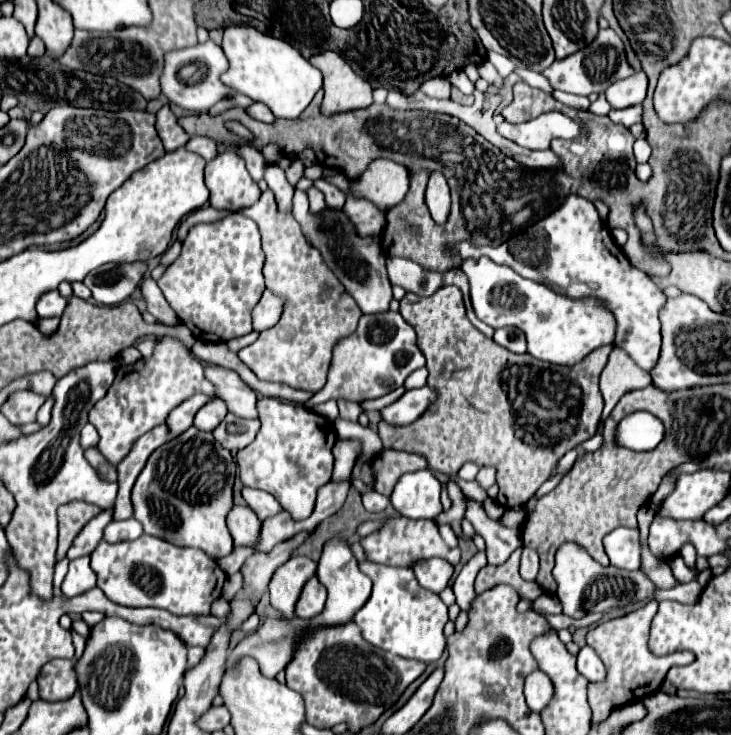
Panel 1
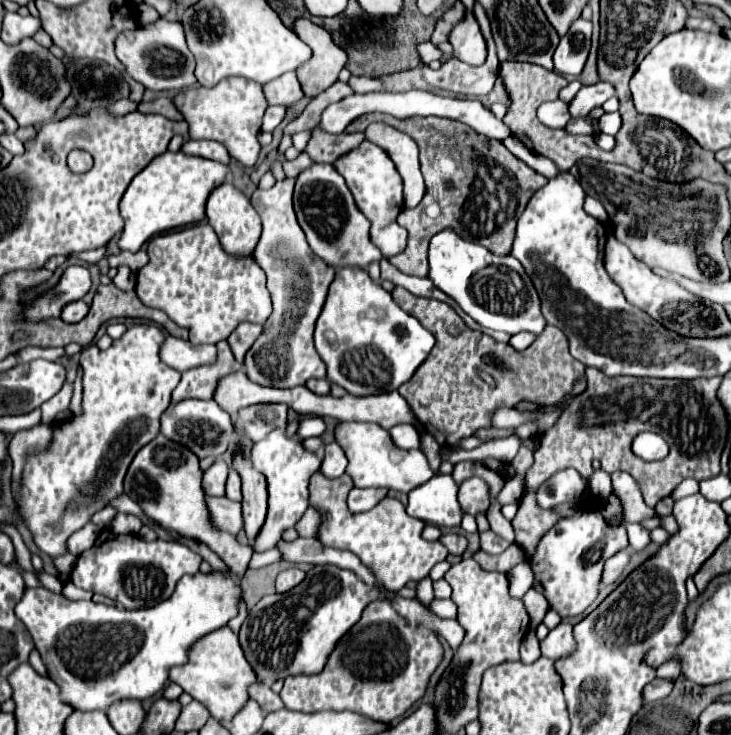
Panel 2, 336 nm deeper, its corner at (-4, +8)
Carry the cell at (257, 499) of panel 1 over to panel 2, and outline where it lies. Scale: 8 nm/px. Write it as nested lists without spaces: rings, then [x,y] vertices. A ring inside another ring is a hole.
[[[228,471],[228,479],[226,479],[226,497],[232,501],[240,501],[242,499],[242,491],[240,491],[240,477],[236,475],[236,471]]]

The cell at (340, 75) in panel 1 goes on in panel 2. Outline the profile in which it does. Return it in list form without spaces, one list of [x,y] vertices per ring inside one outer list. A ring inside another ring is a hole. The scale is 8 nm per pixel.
[[[296,19],[294,33],[312,49],[312,57],[296,69],[296,77],[306,97],[316,97],[332,83],[338,81],[338,73],[348,61],[324,27],[314,25],[310,19]]]

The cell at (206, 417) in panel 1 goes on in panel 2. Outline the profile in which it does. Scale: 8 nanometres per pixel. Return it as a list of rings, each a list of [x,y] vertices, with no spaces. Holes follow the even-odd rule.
[[[184,399],[178,403],[170,403],[170,407],[162,413],[160,419],[160,433],[184,447],[188,447],[198,459],[204,457],[220,457],[232,439],[232,419],[230,415],[212,399],[212,401],[200,401],[200,399]]]

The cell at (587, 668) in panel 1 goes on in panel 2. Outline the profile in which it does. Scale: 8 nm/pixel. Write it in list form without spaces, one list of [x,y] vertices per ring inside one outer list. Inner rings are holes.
[[[564,621],[558,627],[550,629],[546,639],[540,641],[542,655],[548,657],[548,659],[554,659],[554,661],[568,655],[568,651],[572,651],[572,647],[574,647],[574,643],[572,643],[572,625],[564,623]]]

